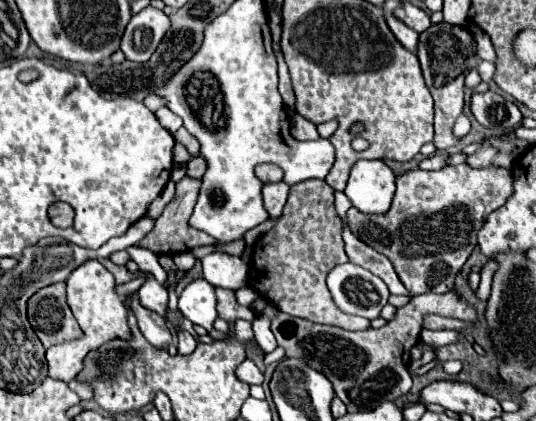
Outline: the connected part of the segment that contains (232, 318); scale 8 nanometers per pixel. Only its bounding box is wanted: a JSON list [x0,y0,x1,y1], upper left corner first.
[216,288,254,324]

